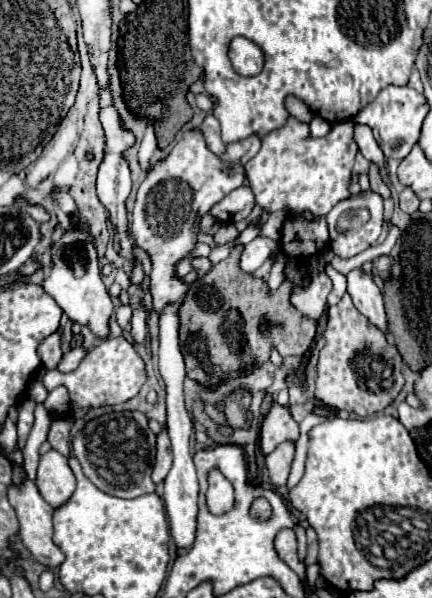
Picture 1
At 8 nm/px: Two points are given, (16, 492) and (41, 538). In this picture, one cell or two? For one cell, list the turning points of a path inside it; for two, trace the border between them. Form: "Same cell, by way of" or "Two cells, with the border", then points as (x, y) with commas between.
Same cell, by way of (31, 513)

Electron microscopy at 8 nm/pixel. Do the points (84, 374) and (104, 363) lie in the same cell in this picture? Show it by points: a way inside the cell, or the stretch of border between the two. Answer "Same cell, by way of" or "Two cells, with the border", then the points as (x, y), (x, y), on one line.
Same cell, by way of (93, 364)

